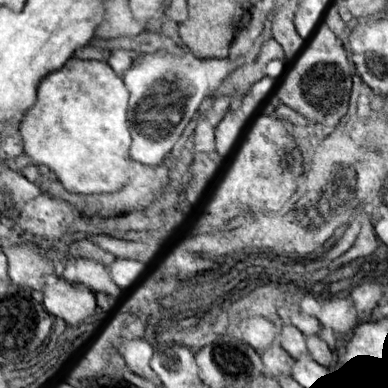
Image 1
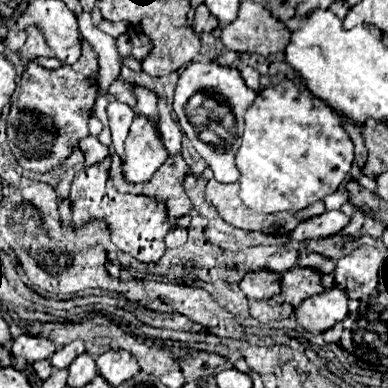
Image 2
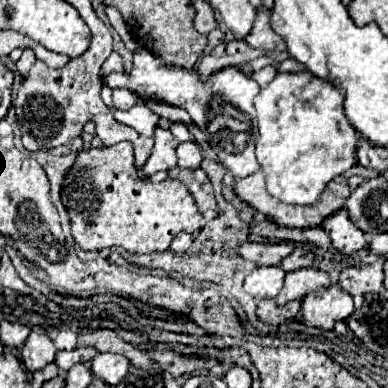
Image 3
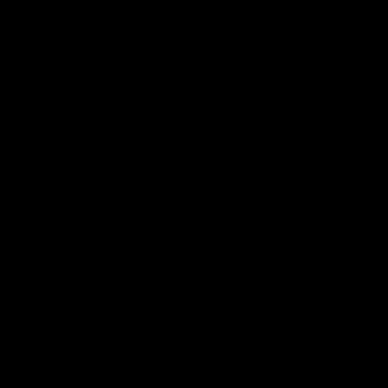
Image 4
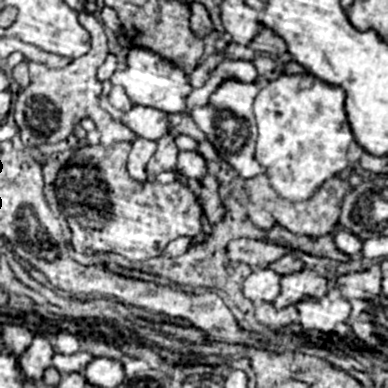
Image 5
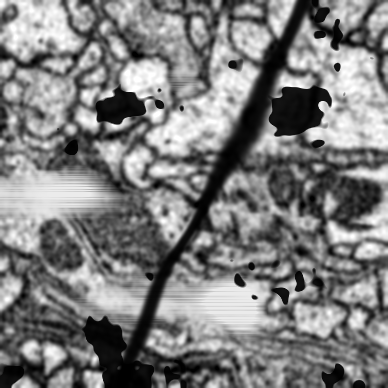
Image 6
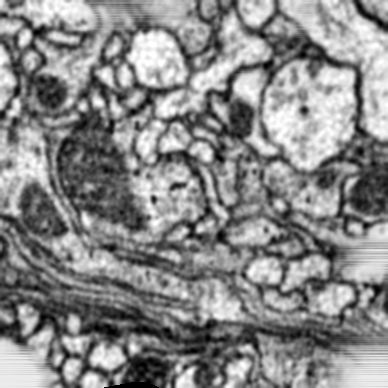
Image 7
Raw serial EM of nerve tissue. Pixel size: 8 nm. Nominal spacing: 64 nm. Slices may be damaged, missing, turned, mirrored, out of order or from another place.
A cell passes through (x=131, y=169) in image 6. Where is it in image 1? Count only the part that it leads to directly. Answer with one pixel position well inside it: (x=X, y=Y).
(x=309, y=71)

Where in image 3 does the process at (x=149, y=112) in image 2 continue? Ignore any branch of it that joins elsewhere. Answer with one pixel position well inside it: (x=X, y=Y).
(x=182, y=134)

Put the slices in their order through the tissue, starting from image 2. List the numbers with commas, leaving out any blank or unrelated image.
2, 1, 3, 5, 7, 6

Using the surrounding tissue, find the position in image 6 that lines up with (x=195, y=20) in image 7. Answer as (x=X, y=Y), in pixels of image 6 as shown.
(x=190, y=46)

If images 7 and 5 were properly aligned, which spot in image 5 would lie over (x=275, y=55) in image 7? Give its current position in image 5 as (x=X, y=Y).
(x=264, y=75)

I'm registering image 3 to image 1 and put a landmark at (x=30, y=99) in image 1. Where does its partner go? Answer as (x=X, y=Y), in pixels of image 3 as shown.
(x=350, y=110)

